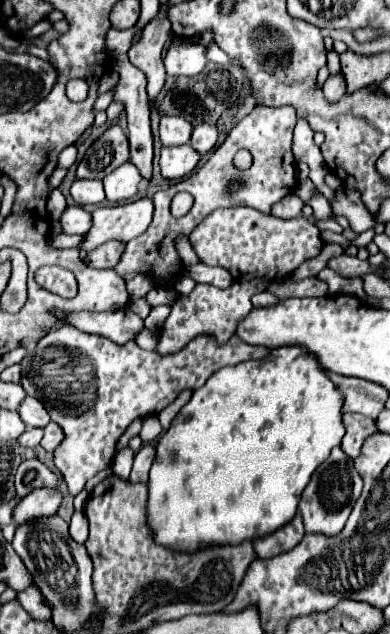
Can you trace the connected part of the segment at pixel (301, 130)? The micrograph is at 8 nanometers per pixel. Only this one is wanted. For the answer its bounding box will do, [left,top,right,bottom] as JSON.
[293,120,335,201]

